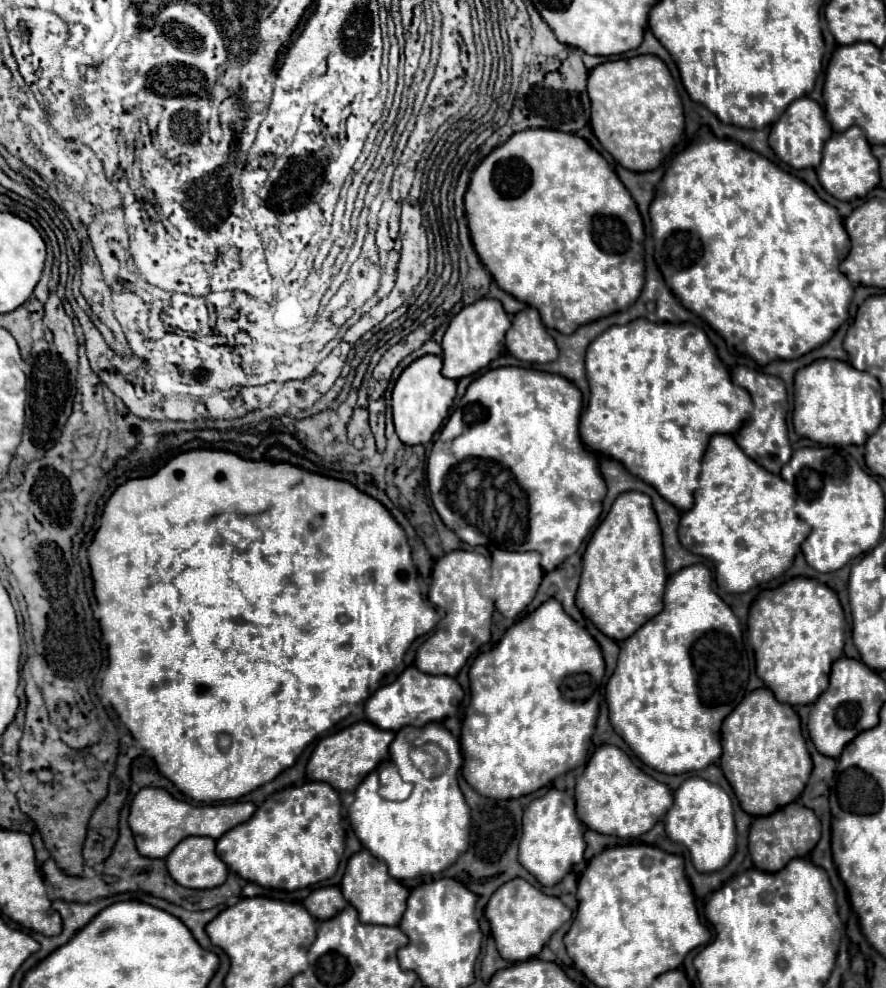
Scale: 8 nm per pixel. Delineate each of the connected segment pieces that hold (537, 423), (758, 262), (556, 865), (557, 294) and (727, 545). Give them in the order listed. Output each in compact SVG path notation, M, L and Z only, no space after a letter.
M501 366L501 368L487 370L485 374L475 378L469 384L469 388L467 388L465 396L461 398L459 406L453 410L447 424L443 426L443 430L439 434L439 440L433 444L429 460L427 460L427 482L429 482L429 490L431 490L431 500L433 500L433 506L435 506L437 514L445 522L445 526L449 530L457 532L457 536L463 542L467 542L469 546L479 546L479 544L487 546L489 544L489 548L497 546L497 548L503 548L503 550L517 550L517 552L535 550L535 552L541 554L541 566L545 568L545 572L555 570L565 558L575 554L579 550L581 542L591 532L591 528L597 524L597 520L601 516L601 510L603 510L603 498L607 494L607 484L605 484L605 478L601 476L597 458L581 442L579 414L581 414L581 392L573 382L569 382L567 378L563 378L559 374L539 372L539 370L523 368L523 366Z
M703 126L695 140L681 152L675 156L675 160L671 162L671 166L667 168L665 176L661 178L655 198L651 202L651 224L653 224L653 240L655 240L655 262L667 282L667 286L673 290L673 294L681 300L681 304L699 314L703 320L707 320L711 324L713 330L717 330L727 346L751 356L757 364L767 364L771 360L793 360L799 358L803 354L807 354L809 350L825 344L833 332L847 320L847 308L849 302L853 298L853 286L847 280L845 274L839 272L839 264L841 260L845 260L845 256L849 254L849 236L843 228L843 220L837 214L837 210L833 206L829 206L827 202L823 202L815 190L803 182L801 178L793 176L791 172L779 168L777 164L773 164L771 160L767 160L765 156L761 156L759 152L745 148L743 144L735 142L735 140L723 140L717 138L707 126Z
M549 788L547 794L535 798L523 814L523 836L519 840L519 862L543 884L553 886L557 884L573 864L583 860L585 840L583 840L585 826L577 820L573 796L569 796L561 788Z
M547 128L515 132L473 170L465 216L475 252L497 286L537 308L547 328L573 334L581 324L625 310L641 294L645 232L637 204L607 160L575 134Z
M715 434L709 440L709 446L703 456L699 488L695 490L695 504L691 510L681 514L679 522L679 540L681 544L699 556L709 558L715 564L715 582L723 592L741 594L749 588L769 582L771 578L781 576L793 562L805 534L795 534L799 516L793 512L793 488L785 484L781 476L765 472L755 460L749 460L737 442L729 434Z

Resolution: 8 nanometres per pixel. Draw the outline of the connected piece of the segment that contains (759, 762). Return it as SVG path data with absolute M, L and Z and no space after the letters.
M769 688L749 692L725 718L721 726L721 746L721 770L743 810L751 816L767 816L797 800L813 768L797 712L789 704L781 704Z

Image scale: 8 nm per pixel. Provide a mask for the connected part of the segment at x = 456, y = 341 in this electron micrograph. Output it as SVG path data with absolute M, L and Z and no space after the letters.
M481 298L465 306L449 324L443 336L443 376L459 380L471 376L495 360L505 346L505 332L509 330L511 318L505 312L503 304L495 298Z

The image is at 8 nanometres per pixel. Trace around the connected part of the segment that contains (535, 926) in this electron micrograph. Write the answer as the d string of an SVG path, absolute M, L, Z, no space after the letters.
M515 878L495 890L491 900L487 902L485 916L491 924L491 934L495 938L499 954L509 962L523 962L541 952L541 948L549 942L551 934L571 918L571 908L565 906L559 898L545 896L529 882Z

